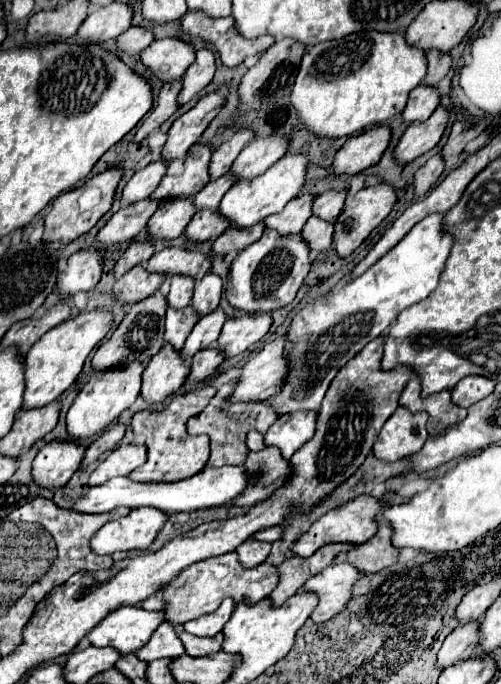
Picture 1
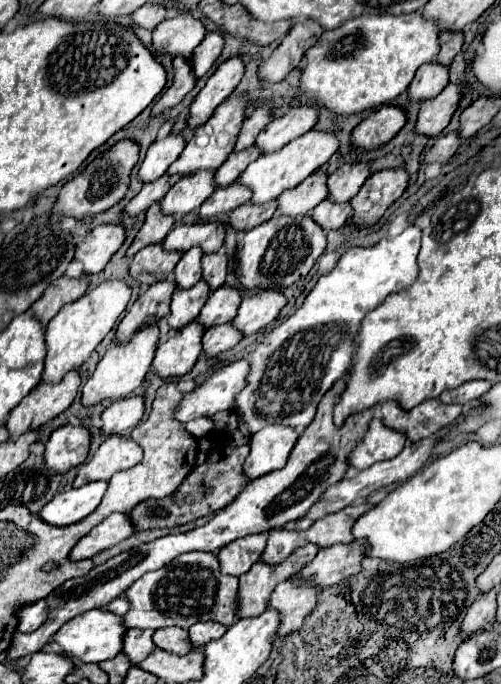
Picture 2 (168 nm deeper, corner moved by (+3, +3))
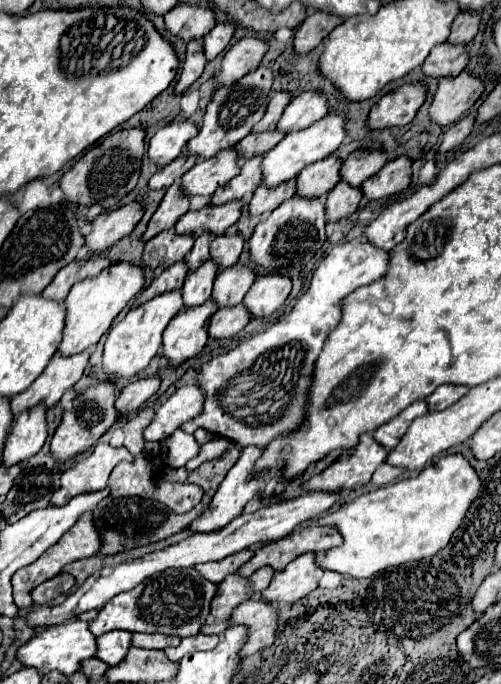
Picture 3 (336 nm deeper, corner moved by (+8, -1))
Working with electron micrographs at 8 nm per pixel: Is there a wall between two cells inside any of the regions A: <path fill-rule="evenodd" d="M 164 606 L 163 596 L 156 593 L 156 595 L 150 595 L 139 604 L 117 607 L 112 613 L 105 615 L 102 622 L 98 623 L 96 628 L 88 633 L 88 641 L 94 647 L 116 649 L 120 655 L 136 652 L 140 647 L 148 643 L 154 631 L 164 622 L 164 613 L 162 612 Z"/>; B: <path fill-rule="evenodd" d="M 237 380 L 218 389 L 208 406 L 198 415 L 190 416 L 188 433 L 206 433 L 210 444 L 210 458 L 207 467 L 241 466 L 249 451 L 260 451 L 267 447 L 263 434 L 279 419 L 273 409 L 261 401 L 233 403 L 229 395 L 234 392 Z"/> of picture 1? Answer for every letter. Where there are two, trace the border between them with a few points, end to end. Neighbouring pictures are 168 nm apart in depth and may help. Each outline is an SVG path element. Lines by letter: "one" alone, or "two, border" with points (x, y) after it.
A: two, border (139, 603), (147, 610), (161, 611)
B: two, border (262, 434), (257, 429), (250, 429), (247, 432), (245, 441), (248, 449)

